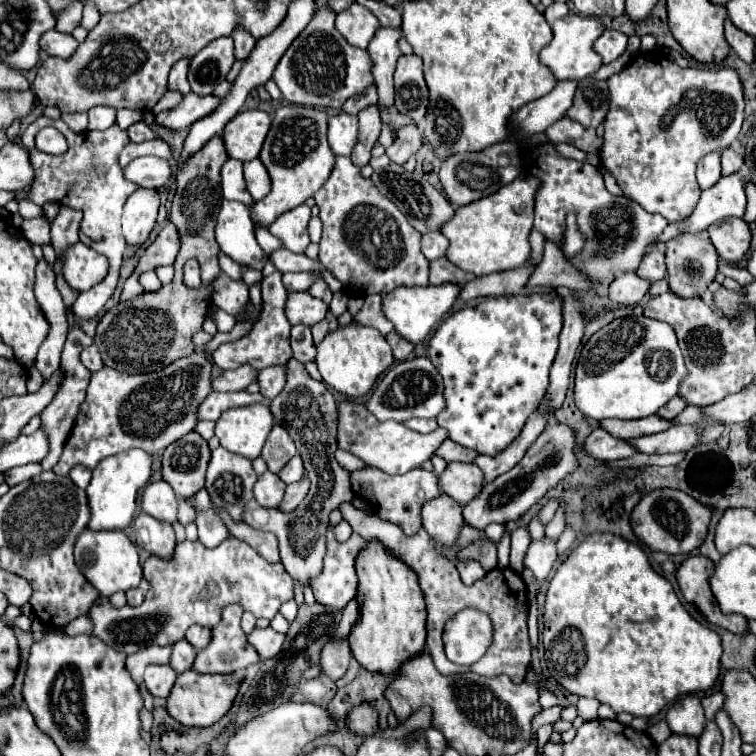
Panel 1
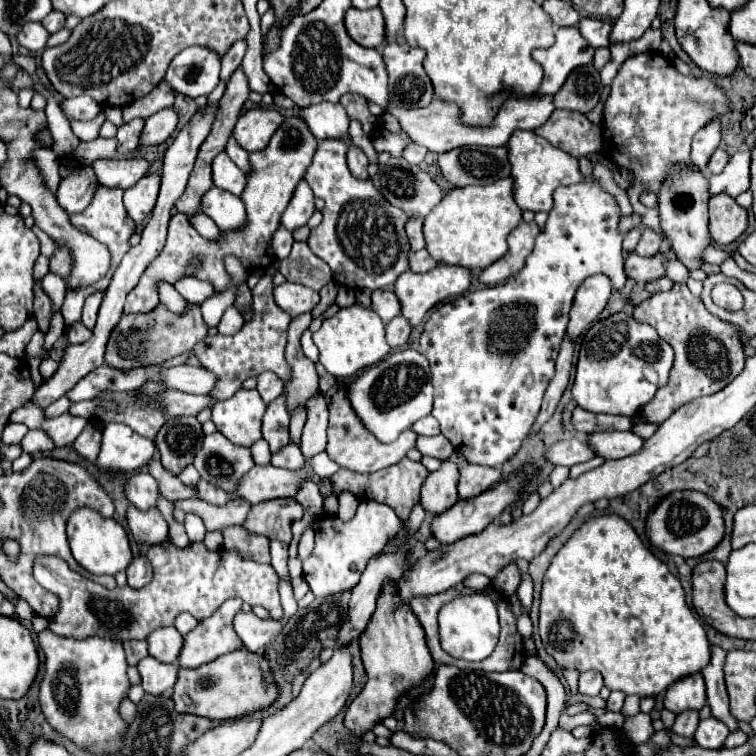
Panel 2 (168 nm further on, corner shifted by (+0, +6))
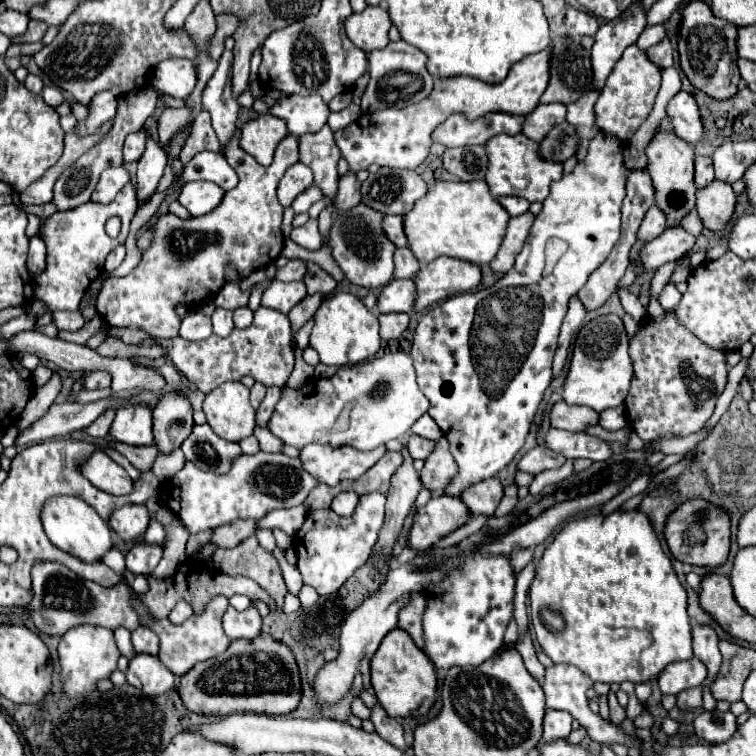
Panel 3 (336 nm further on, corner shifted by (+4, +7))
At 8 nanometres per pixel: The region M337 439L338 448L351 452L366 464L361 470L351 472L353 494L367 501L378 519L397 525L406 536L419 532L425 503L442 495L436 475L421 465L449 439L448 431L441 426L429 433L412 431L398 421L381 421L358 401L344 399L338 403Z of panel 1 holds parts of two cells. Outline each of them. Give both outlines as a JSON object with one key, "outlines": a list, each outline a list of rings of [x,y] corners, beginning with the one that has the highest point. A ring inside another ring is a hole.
{"outlines":[[[[344,399],[338,403],[337,439],[338,448],[356,455],[366,466],[377,467],[378,470],[389,475],[398,475],[421,468],[423,463],[436,454],[441,444],[449,439],[449,433],[441,426],[429,433],[419,433],[398,421],[381,421],[358,401]]],[[[366,466],[351,472],[350,483],[353,494],[367,501],[378,519],[397,525],[409,537],[422,529],[422,508],[425,503],[442,495],[436,475],[422,468],[389,475],[377,467]]]]}

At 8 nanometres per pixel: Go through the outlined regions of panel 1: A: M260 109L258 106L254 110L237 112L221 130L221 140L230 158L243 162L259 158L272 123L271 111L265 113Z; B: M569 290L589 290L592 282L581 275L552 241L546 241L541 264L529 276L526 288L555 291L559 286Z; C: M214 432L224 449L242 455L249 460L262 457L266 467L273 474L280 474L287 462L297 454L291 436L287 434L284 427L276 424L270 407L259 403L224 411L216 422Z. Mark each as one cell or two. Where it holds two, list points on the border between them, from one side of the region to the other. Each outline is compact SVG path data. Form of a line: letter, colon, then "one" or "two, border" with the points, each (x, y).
A: one
B: one
C: two, border (275, 423), (265, 439), (260, 456)

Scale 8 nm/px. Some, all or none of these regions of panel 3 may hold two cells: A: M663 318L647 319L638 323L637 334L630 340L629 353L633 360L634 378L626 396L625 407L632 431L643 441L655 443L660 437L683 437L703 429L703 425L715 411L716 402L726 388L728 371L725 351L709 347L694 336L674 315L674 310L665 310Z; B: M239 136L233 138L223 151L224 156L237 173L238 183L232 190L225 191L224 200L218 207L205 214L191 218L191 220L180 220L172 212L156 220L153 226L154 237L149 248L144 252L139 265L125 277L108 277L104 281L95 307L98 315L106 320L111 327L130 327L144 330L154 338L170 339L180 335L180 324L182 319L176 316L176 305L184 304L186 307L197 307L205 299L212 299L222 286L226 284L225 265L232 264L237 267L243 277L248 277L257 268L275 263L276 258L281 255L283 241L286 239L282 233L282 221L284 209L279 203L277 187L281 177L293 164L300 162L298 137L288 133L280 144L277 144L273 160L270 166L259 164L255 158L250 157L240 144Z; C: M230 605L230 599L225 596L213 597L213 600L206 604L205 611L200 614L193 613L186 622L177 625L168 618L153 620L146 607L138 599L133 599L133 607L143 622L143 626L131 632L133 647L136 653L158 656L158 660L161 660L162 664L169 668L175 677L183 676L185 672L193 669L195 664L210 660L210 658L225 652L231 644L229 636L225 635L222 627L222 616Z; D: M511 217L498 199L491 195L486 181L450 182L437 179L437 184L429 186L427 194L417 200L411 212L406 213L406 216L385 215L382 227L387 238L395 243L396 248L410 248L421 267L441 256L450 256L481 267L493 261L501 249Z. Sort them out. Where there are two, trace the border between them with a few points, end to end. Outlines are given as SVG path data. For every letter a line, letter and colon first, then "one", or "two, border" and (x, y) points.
A: one
B: one
C: two, border (143, 626), (148, 627), (159, 640), (158, 655)
D: two, border (404, 216), (403, 228), (408, 246)

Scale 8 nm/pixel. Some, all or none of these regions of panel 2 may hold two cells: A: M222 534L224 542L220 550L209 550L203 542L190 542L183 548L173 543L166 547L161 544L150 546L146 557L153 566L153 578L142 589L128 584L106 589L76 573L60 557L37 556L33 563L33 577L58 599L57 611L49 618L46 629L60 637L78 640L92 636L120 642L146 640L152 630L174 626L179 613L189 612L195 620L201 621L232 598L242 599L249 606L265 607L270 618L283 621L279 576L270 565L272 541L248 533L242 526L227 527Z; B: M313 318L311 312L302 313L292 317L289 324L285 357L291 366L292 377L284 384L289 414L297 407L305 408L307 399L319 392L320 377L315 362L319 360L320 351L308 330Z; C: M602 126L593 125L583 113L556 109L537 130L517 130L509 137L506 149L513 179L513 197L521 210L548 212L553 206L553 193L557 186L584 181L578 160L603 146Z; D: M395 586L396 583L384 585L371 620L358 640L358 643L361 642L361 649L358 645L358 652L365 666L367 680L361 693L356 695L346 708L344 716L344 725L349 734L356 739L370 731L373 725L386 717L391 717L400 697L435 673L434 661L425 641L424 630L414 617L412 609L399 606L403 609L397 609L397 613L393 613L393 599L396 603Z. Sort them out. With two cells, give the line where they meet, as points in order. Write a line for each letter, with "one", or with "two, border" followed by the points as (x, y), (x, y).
A: two, border (221, 548), (235, 551), (242, 558), (269, 564)
B: two, border (307, 330), (302, 333), (299, 341), (302, 351), (314, 362)
C: two, border (534, 132), (556, 146), (578, 159)
D: one

